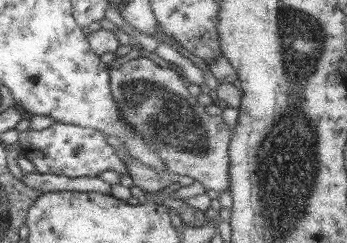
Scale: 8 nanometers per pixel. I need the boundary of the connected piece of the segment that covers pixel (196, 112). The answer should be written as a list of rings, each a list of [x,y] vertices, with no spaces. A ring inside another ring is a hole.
[[[142,56],[117,69],[110,69],[110,88],[122,119],[144,138],[146,145],[166,164],[165,168],[171,173],[197,180],[204,190],[224,191],[228,188],[227,151],[232,132],[220,116],[209,116],[205,112],[187,91],[186,84],[173,69],[159,67]]]

